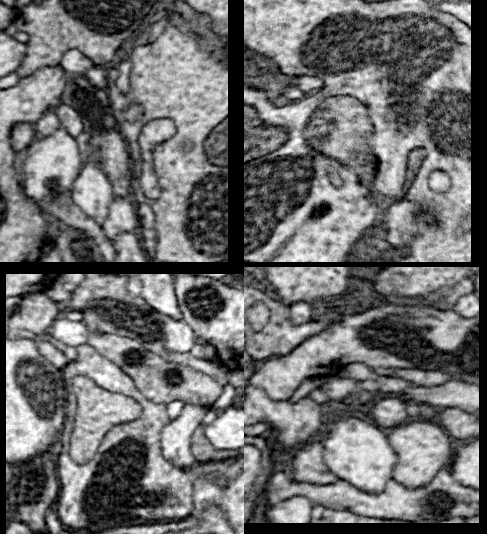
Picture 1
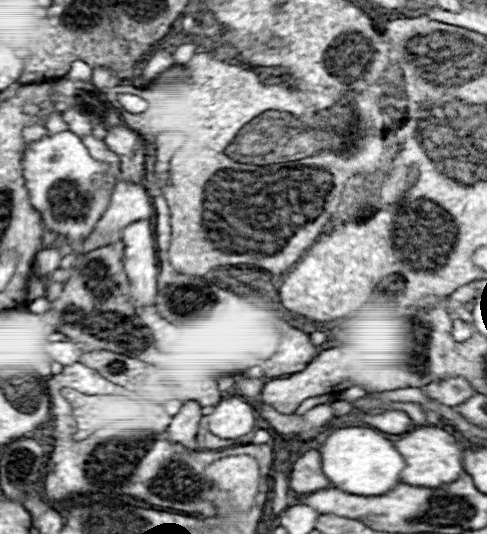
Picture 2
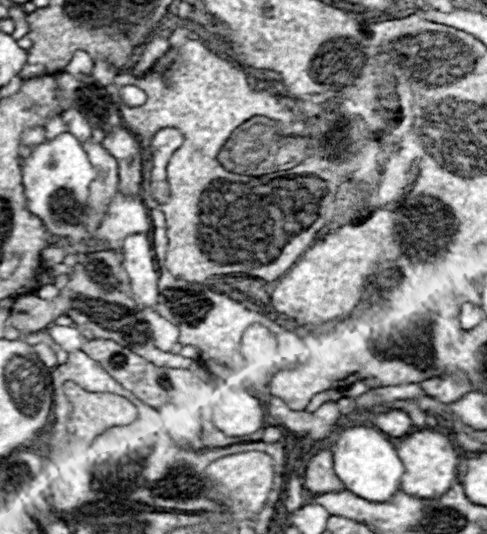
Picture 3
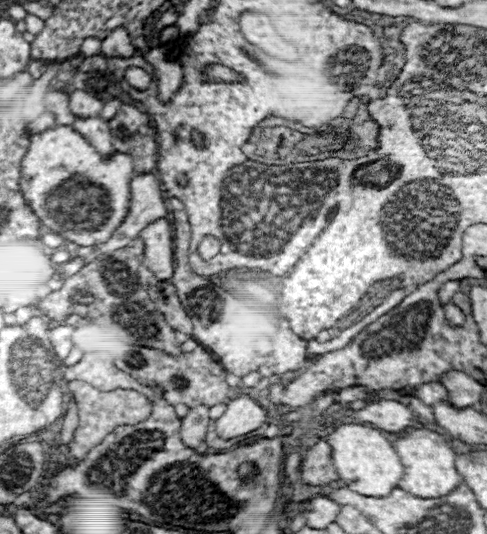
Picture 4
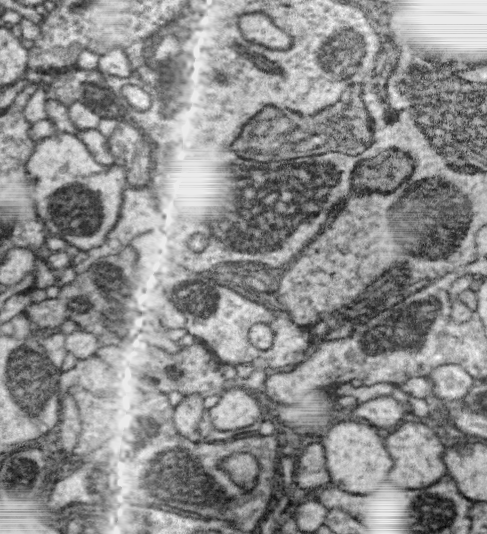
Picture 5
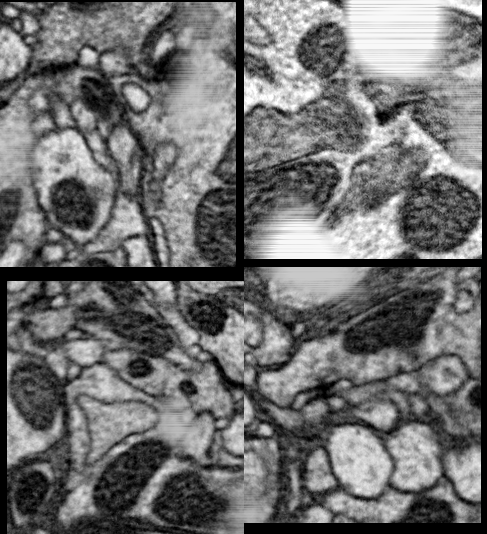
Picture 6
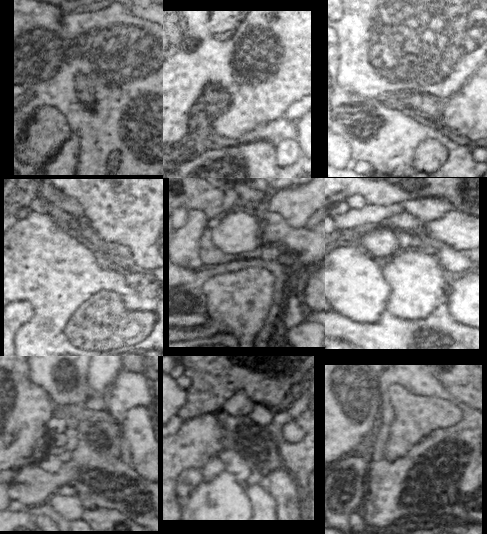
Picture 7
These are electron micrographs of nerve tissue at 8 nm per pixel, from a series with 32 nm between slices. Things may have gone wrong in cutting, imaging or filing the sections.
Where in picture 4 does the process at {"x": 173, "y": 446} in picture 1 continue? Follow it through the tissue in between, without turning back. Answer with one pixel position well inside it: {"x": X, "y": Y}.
{"x": 194, "y": 428}

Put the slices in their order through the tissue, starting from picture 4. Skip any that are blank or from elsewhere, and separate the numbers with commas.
4, 5, 6, 2, 3, 7, 1

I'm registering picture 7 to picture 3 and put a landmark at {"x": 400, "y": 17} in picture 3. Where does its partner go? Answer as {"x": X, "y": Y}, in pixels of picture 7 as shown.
{"x": 96, "y": 10}

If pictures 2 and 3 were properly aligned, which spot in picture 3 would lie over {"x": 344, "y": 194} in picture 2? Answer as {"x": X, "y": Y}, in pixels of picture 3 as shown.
{"x": 340, "y": 198}

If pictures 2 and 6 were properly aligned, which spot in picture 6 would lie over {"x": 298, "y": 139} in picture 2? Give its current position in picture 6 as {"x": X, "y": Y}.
{"x": 289, "y": 138}

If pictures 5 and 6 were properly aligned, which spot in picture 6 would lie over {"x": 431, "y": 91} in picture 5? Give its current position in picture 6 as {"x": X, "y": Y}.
{"x": 424, "y": 87}

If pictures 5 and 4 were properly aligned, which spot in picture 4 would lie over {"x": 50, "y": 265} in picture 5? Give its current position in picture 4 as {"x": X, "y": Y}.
{"x": 50, "y": 261}

